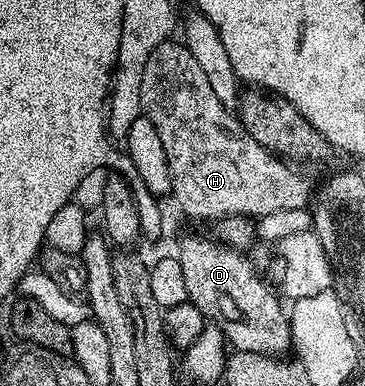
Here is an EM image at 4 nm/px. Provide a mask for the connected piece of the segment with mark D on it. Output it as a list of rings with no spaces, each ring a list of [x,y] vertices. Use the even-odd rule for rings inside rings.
[[[186,236],[182,241],[178,244],[178,249],[176,249],[176,255],[178,261],[180,262],[181,269],[184,270],[184,283],[188,288],[188,301],[191,304],[194,304],[198,309],[203,312],[211,321],[221,322],[220,327],[224,333],[225,339],[228,341],[229,347],[233,349],[234,352],[255,352],[256,354],[264,354],[265,356],[277,356],[281,357],[283,354],[289,353],[292,348],[292,341],[290,339],[290,318],[287,312],[287,309],[284,307],[282,309],[283,301],[279,299],[276,295],[274,297],[274,292],[269,288],[268,285],[265,284],[264,281],[258,277],[258,272],[256,269],[250,265],[250,260],[248,257],[244,256],[239,249],[229,246],[223,242],[219,242],[217,239],[209,240],[206,236]],[[238,311],[238,317],[230,316],[226,321],[218,321],[225,318],[229,312]]]

